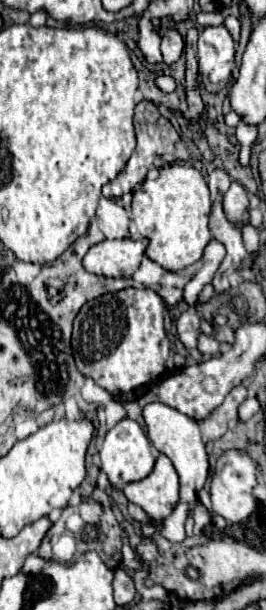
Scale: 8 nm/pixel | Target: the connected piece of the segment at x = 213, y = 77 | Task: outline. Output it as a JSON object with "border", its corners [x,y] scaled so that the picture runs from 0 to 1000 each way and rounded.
{"border":[[[767,44],[744,64],[744,120],[789,152],[820,152],[872,133],[880,64],[850,44]]]}

